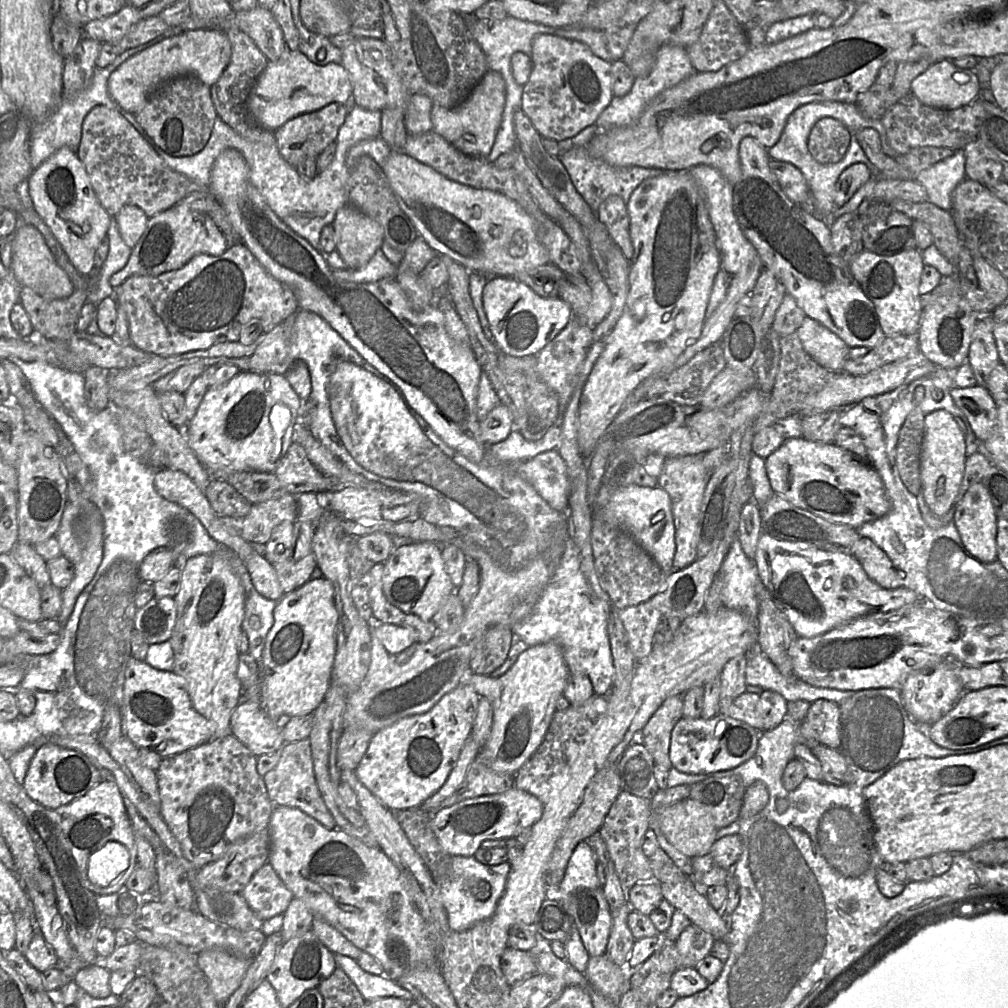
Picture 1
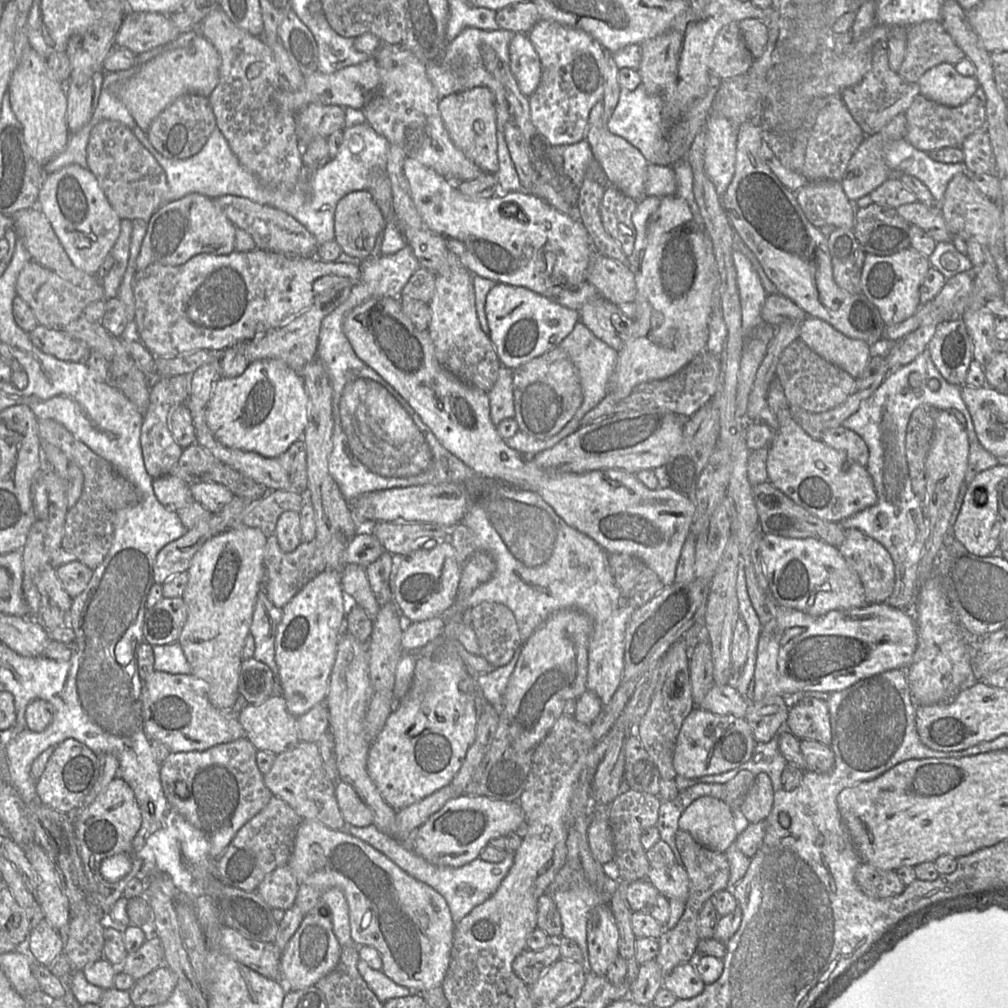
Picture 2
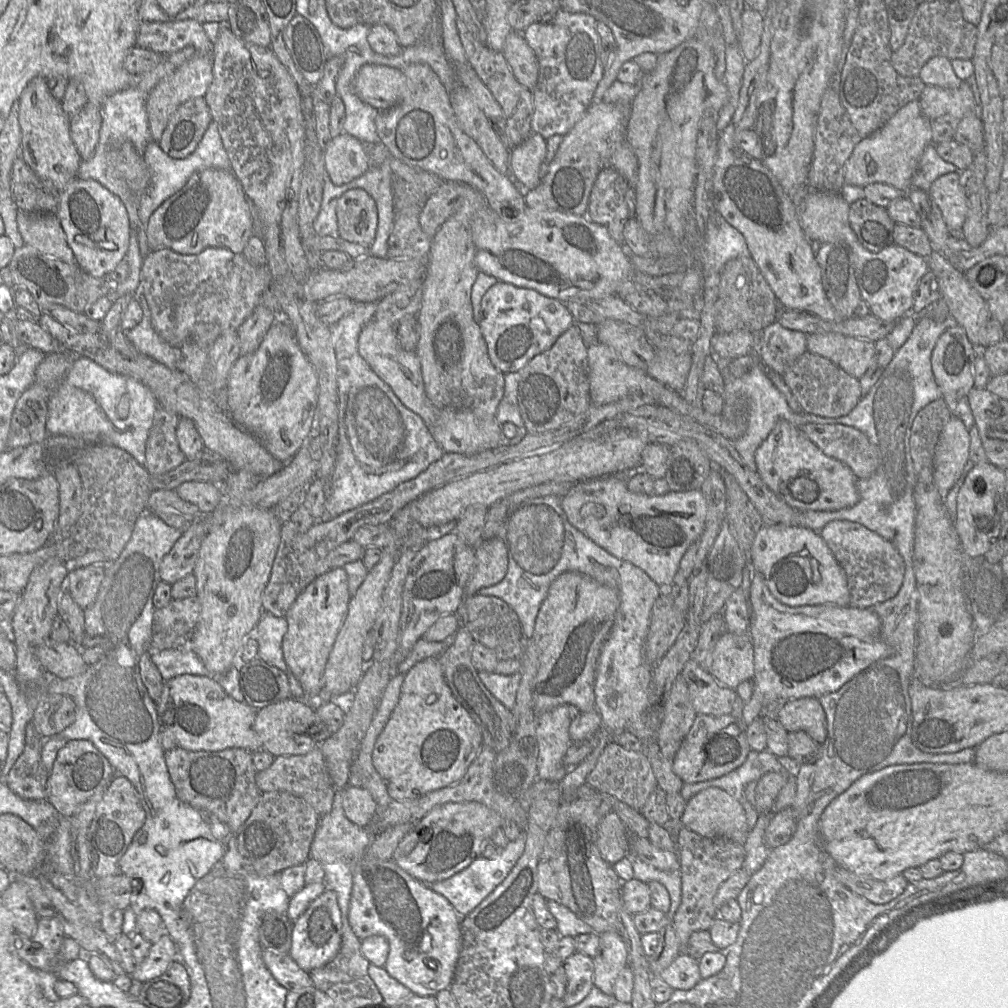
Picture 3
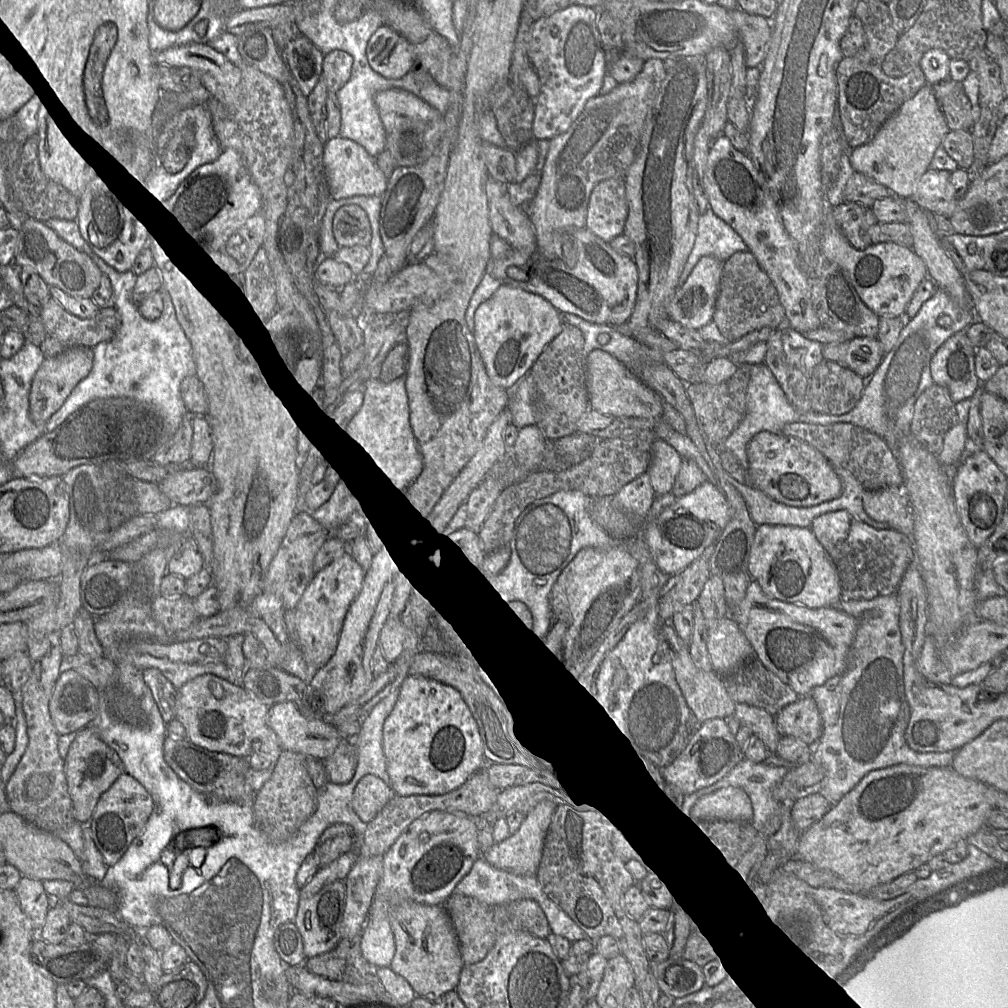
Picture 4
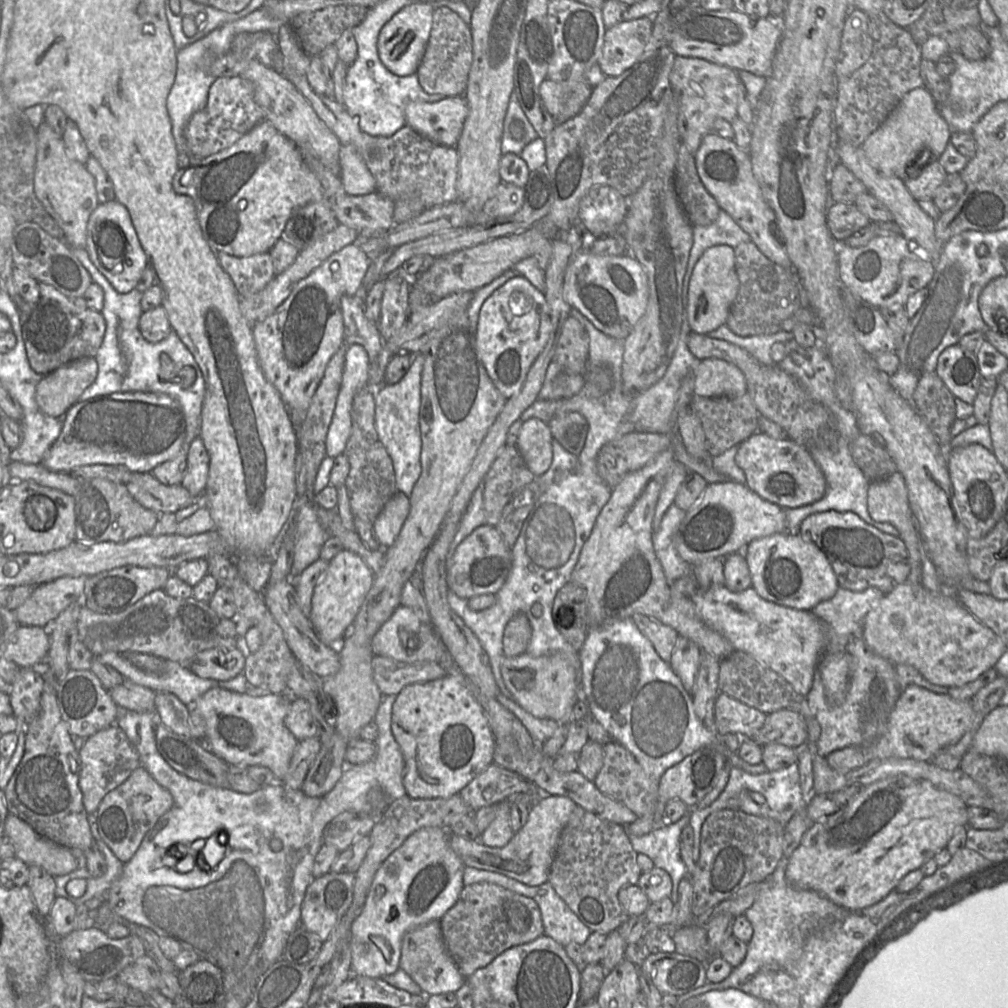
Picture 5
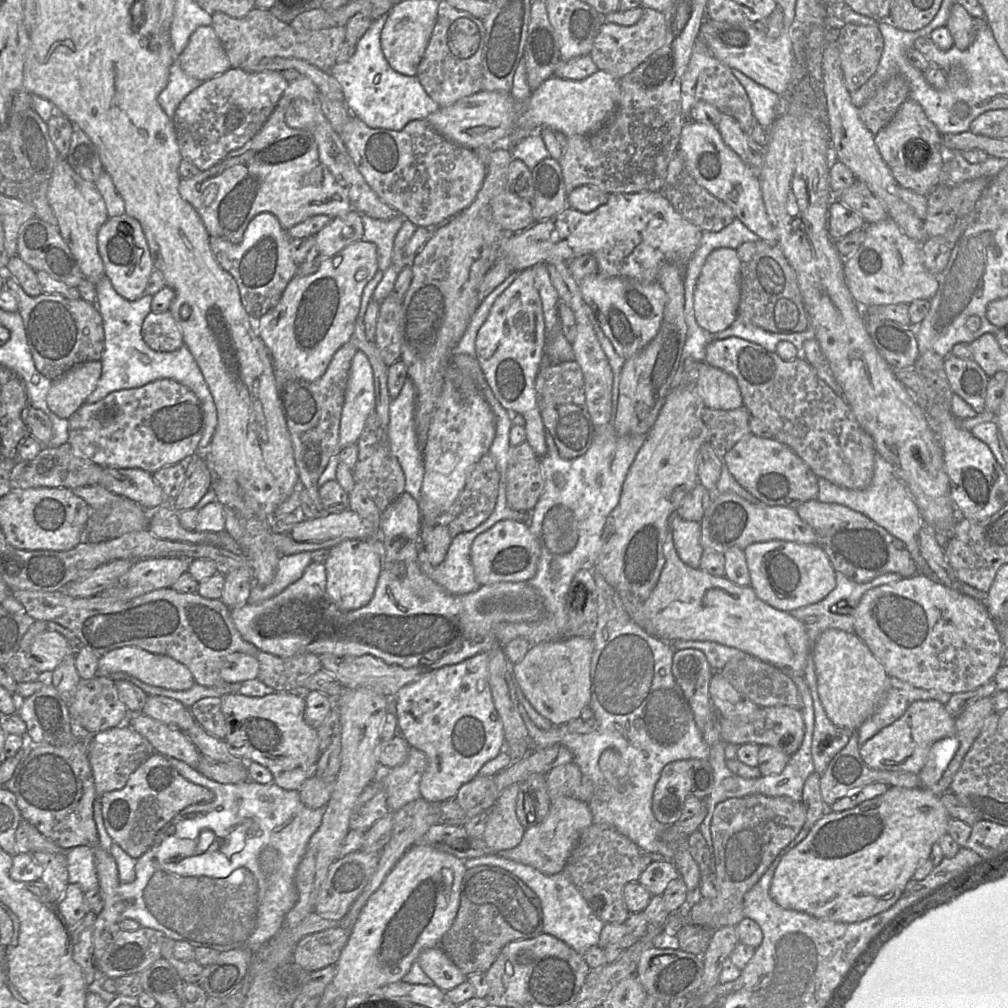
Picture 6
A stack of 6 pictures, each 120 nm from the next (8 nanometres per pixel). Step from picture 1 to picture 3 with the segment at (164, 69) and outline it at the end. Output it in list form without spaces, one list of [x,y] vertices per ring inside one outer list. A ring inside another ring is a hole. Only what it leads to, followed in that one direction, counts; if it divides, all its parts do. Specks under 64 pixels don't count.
[[[196,53],[191,59],[176,67],[166,77],[161,79],[151,90],[146,111],[152,142],[157,142],[165,130],[168,120],[176,109],[186,101],[194,98],[204,98],[213,80],[213,59],[211,56]]]

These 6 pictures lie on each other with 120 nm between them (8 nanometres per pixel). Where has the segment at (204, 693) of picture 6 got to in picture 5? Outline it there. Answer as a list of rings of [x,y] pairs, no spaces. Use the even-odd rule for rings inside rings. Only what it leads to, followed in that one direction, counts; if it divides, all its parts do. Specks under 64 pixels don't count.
[[[106,652],[99,657],[100,661],[104,664],[108,664],[115,668],[119,673],[121,673],[125,679],[131,680],[133,683],[136,683],[141,686],[145,686],[155,692],[168,692],[176,695],[181,702],[187,706],[192,706],[194,702],[207,692],[211,688],[220,687],[235,691],[238,693],[245,693],[247,689],[248,680],[245,675],[238,674],[230,680],[213,680],[209,678],[202,678],[193,673],[190,668],[184,668],[179,663],[166,660],[166,671],[163,674],[154,674],[143,671],[142,669],[133,665],[125,654],[118,652]]]

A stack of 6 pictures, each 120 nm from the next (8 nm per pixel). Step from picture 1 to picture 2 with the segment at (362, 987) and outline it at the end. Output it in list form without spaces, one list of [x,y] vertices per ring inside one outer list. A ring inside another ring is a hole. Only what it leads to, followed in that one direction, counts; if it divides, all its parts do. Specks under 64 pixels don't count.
[[[359,960],[357,968],[368,987],[382,1003],[392,998],[407,997],[413,993],[409,988],[396,984],[382,970],[372,969],[363,960]]]

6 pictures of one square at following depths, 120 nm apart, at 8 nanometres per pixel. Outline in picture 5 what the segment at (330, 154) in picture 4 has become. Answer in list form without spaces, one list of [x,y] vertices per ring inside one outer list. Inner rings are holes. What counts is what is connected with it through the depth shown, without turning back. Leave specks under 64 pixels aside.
[[[340,146],[339,163],[340,179],[345,193],[359,196],[376,191],[375,178],[353,146]]]

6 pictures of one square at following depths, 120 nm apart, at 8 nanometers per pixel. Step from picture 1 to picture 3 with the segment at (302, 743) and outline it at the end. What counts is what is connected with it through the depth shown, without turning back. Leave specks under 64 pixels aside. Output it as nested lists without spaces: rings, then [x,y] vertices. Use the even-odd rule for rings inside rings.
[[[320,746],[304,755],[275,757],[269,768],[257,772],[256,784],[262,793],[286,791],[304,799],[315,809],[319,817],[330,812],[336,790],[326,768]]]

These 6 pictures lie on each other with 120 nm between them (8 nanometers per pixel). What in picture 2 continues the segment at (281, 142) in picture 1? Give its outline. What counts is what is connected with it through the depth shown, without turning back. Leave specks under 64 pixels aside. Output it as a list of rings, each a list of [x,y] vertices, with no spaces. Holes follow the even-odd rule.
[[[311,103],[295,118],[295,131],[301,144],[307,145],[315,137],[327,138],[345,128],[345,108],[338,105]]]

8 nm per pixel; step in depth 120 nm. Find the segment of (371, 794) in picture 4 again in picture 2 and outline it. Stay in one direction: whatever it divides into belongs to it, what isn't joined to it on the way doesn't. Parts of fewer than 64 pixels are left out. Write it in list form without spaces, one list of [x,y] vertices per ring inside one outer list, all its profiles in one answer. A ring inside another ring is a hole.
[[[338,781],[335,784],[336,800],[341,814],[348,826],[366,827],[373,823],[371,809],[361,800],[349,784]]]

